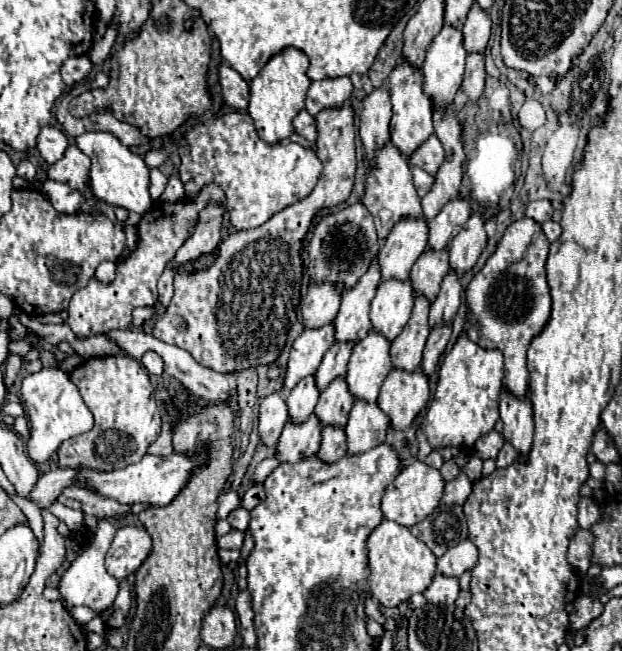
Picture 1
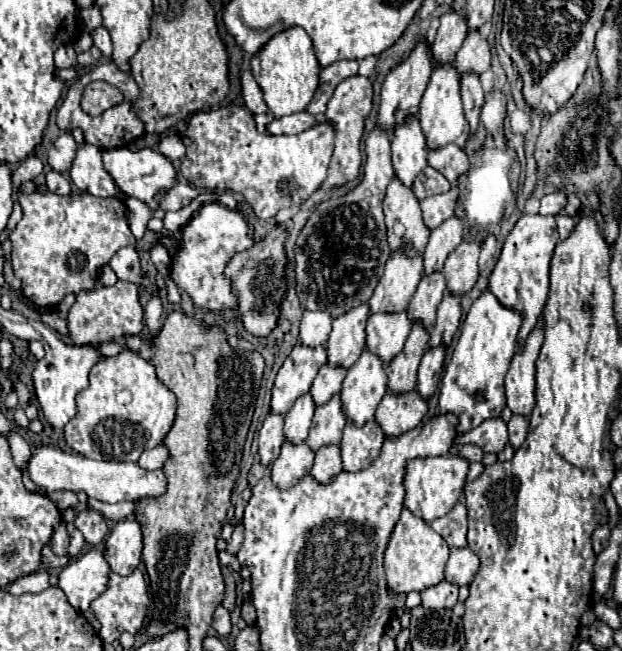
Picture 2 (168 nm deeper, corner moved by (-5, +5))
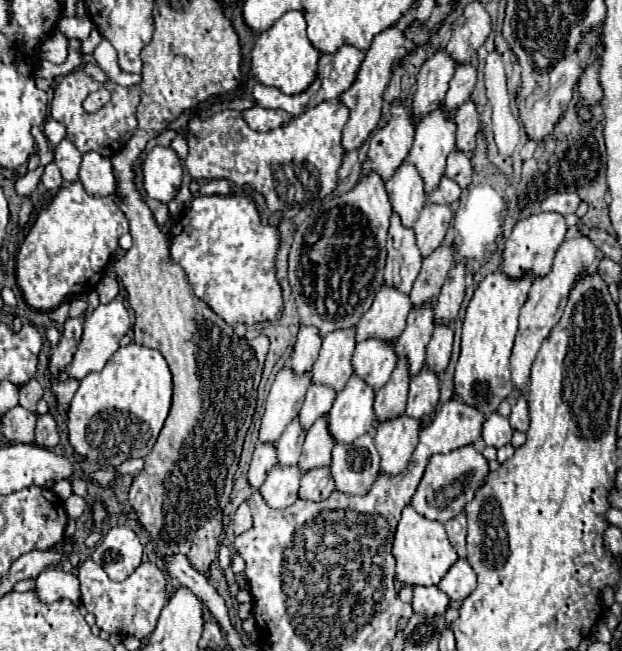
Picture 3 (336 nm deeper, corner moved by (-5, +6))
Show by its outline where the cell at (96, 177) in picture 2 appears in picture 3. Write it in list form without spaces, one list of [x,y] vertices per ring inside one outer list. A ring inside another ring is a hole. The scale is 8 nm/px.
[[[95,151],[83,155],[81,171],[79,171],[79,181],[83,183],[85,191],[91,197],[107,197],[115,191],[117,181],[113,175],[111,159],[103,157]]]

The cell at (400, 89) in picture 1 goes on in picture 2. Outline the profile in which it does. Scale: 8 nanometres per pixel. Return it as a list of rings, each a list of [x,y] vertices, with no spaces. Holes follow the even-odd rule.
[[[407,116],[393,130],[391,140],[393,170],[397,178],[411,186],[415,176],[427,166],[427,138],[419,126],[417,116]]]

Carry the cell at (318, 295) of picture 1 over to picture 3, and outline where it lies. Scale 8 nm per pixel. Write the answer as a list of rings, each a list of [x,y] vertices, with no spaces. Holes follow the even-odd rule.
[[[301,325],[293,347],[293,355],[289,359],[289,367],[295,375],[303,375],[313,369],[313,363],[317,361],[319,355],[319,345],[321,345],[319,331],[315,327]]]

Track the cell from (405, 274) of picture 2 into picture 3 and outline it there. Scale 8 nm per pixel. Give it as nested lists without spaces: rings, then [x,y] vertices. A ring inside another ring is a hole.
[[[383,287],[377,293],[371,309],[361,317],[361,321],[355,327],[357,343],[365,339],[393,343],[399,337],[399,333],[403,333],[403,325],[409,311],[411,301],[405,293],[393,287]]]

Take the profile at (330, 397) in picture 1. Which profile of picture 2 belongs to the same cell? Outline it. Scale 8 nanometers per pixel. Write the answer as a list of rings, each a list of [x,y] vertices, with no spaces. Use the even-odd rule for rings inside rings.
[[[335,394],[331,402],[315,410],[307,444],[313,450],[319,450],[325,444],[339,444],[345,422],[347,422],[347,416],[343,414],[343,404],[339,402],[339,394]]]

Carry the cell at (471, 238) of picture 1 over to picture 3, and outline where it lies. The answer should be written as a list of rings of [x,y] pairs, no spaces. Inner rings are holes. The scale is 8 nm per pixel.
[[[453,265],[437,301],[435,301],[435,325],[451,325],[459,313],[465,297],[465,265]]]

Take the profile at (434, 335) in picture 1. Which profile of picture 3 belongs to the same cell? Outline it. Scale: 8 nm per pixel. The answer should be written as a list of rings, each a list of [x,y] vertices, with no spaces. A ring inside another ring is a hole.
[[[423,367],[423,371],[411,379],[405,415],[415,417],[417,421],[427,421],[433,417],[437,405],[439,405],[437,375],[431,373],[427,367]]]

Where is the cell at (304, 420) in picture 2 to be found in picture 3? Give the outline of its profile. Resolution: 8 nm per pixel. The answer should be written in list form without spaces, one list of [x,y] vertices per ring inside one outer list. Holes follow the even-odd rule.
[[[295,419],[295,421],[289,423],[289,427],[279,437],[279,443],[277,443],[277,459],[279,459],[279,465],[283,465],[283,467],[297,465],[297,461],[301,457],[303,441],[305,441],[305,431],[299,425],[299,421]]]

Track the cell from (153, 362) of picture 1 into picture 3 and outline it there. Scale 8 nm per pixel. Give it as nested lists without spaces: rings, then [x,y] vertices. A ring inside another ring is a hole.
[[[153,147],[143,161],[143,189],[151,199],[169,203],[181,185],[183,165],[171,147]]]

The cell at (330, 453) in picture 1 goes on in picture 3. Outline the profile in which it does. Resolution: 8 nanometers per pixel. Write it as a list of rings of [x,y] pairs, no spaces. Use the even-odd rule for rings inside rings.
[[[329,467],[311,469],[307,475],[301,477],[299,497],[307,499],[307,501],[321,501],[321,499],[327,499],[333,491],[335,491],[335,483],[333,483],[333,479],[331,479]]]

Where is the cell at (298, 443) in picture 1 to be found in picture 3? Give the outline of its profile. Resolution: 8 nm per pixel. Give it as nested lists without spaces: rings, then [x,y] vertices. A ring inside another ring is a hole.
[[[275,465],[267,475],[265,483],[259,487],[259,493],[263,495],[267,505],[271,505],[271,509],[285,509],[287,505],[293,505],[297,501],[299,481],[301,473],[297,465],[287,469]]]

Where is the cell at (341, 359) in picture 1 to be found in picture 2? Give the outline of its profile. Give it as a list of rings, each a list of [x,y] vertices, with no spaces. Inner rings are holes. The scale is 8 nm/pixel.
[[[321,366],[319,374],[313,380],[311,386],[311,396],[315,400],[317,406],[325,404],[333,394],[337,394],[341,390],[341,382],[345,378],[347,370],[343,370],[343,366]]]

